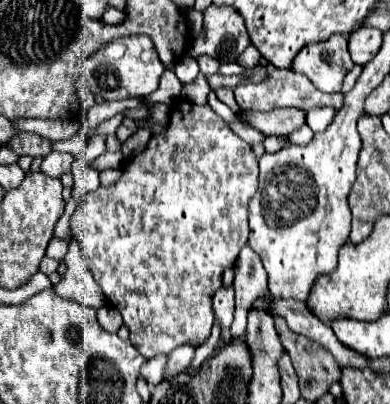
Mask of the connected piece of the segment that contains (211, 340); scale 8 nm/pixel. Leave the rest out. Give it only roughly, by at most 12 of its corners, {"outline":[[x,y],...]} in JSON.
{"outline":[[214,322],[206,342],[197,348],[189,366],[196,375],[202,362],[213,355],[221,338],[218,322]]}

